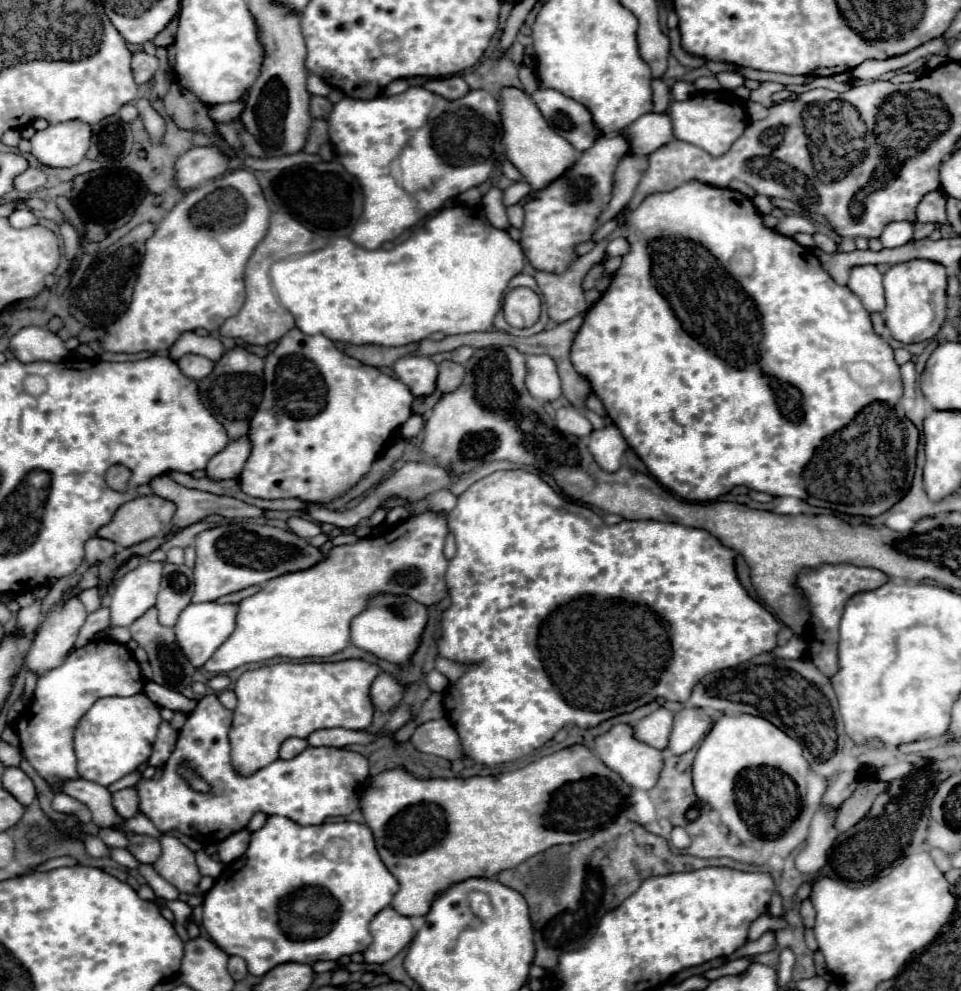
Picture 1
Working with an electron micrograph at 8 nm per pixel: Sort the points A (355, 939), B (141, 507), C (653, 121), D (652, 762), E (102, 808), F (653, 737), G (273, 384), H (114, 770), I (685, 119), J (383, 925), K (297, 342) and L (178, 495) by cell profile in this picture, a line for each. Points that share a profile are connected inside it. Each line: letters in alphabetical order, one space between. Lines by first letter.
A
B
C
D
E
F
G K
H
I
J
L

